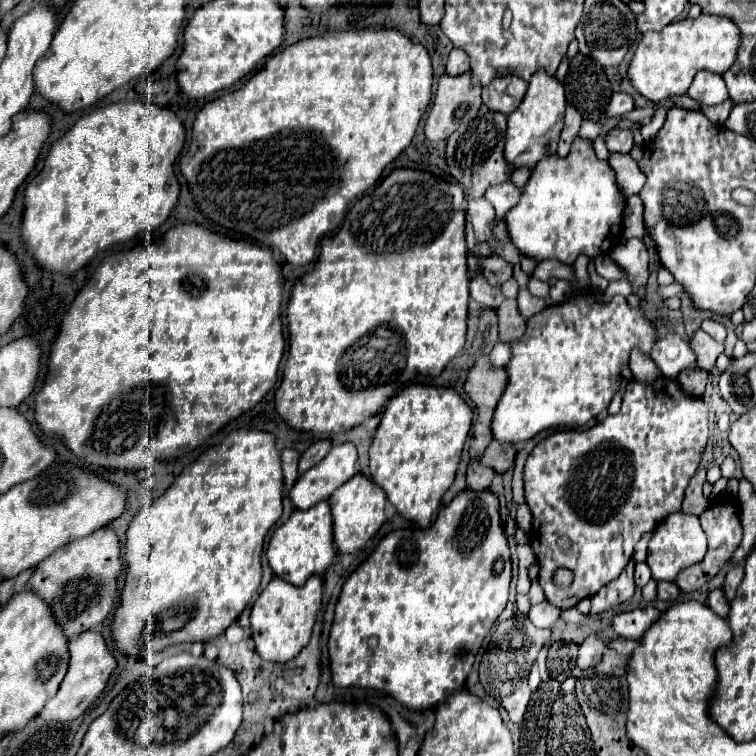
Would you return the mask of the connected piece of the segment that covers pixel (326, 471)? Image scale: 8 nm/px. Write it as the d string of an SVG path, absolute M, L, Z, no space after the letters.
M351 442L333 446L329 454L309 468L293 486L291 502L299 510L309 510L321 500L329 500L335 488L345 484L357 472L357 448Z

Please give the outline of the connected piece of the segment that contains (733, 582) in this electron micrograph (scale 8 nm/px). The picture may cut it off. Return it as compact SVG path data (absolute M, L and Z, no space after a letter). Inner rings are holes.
M741 564L731 566L729 572L727 572L727 576L725 576L725 584L723 584L723 592L725 592L727 600L735 598L735 592L737 592L741 580L743 580L743 566Z

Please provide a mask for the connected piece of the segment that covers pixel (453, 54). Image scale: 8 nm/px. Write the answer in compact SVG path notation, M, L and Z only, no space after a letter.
M453 48L447 56L447 66L445 66L447 76L459 76L465 74L467 70L469 70L469 56L459 48Z

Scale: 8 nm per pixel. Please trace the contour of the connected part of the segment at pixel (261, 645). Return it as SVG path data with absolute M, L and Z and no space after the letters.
M311 576L307 584L301 588L287 584L281 578L273 578L251 608L251 638L255 642L255 652L263 660L271 662L287 662L295 658L311 638L317 610L321 608L321 598L323 598L321 576Z

